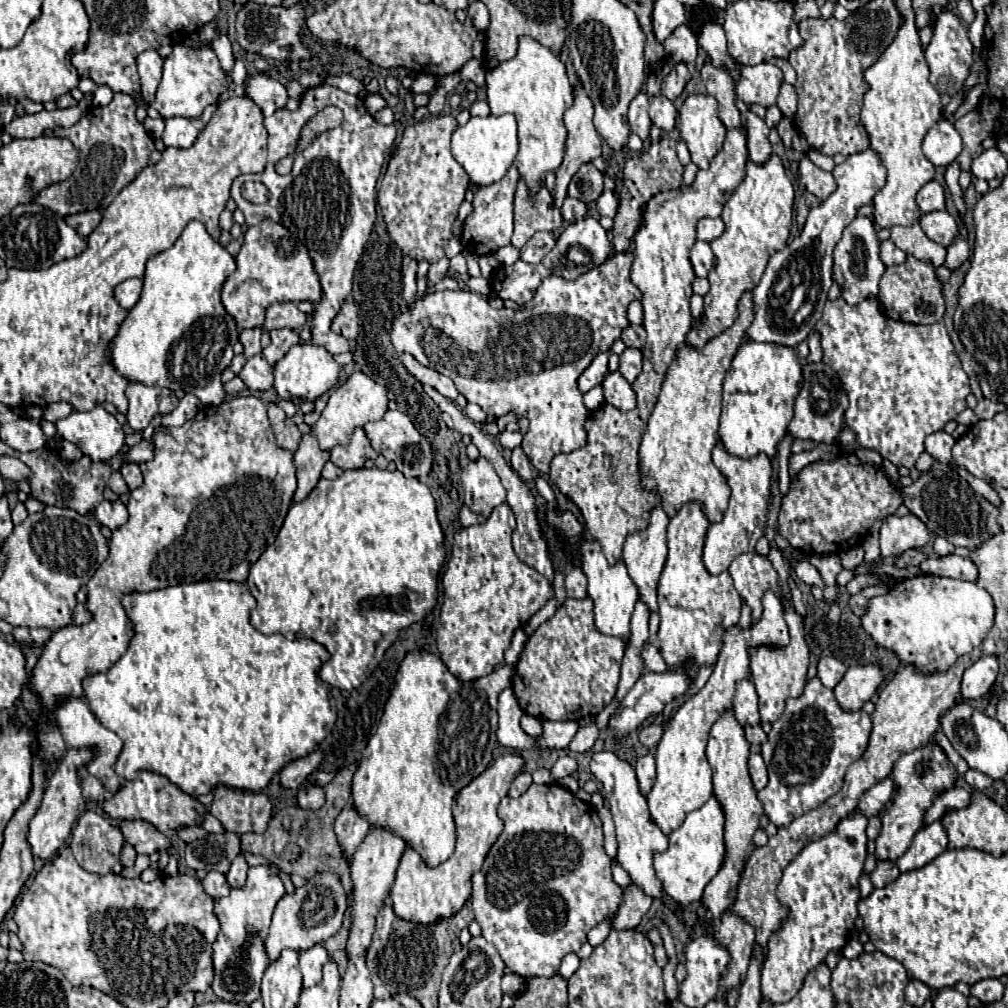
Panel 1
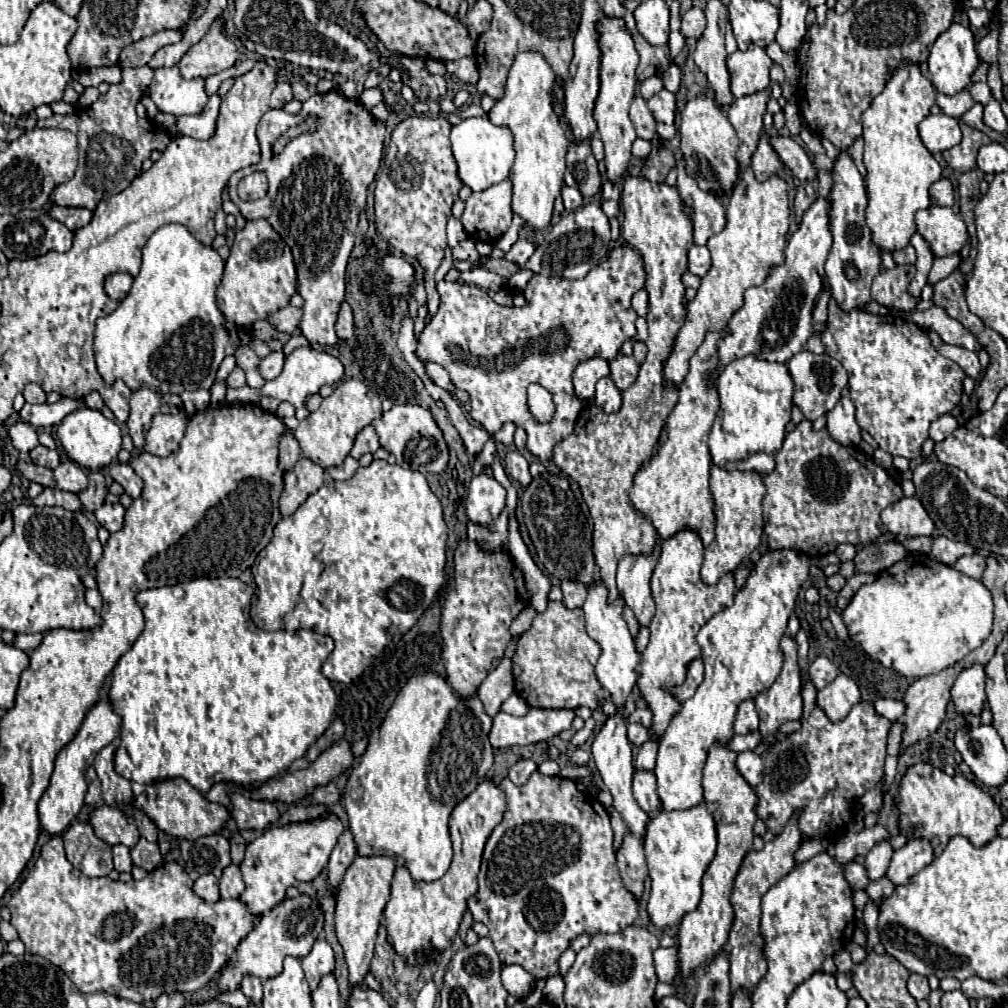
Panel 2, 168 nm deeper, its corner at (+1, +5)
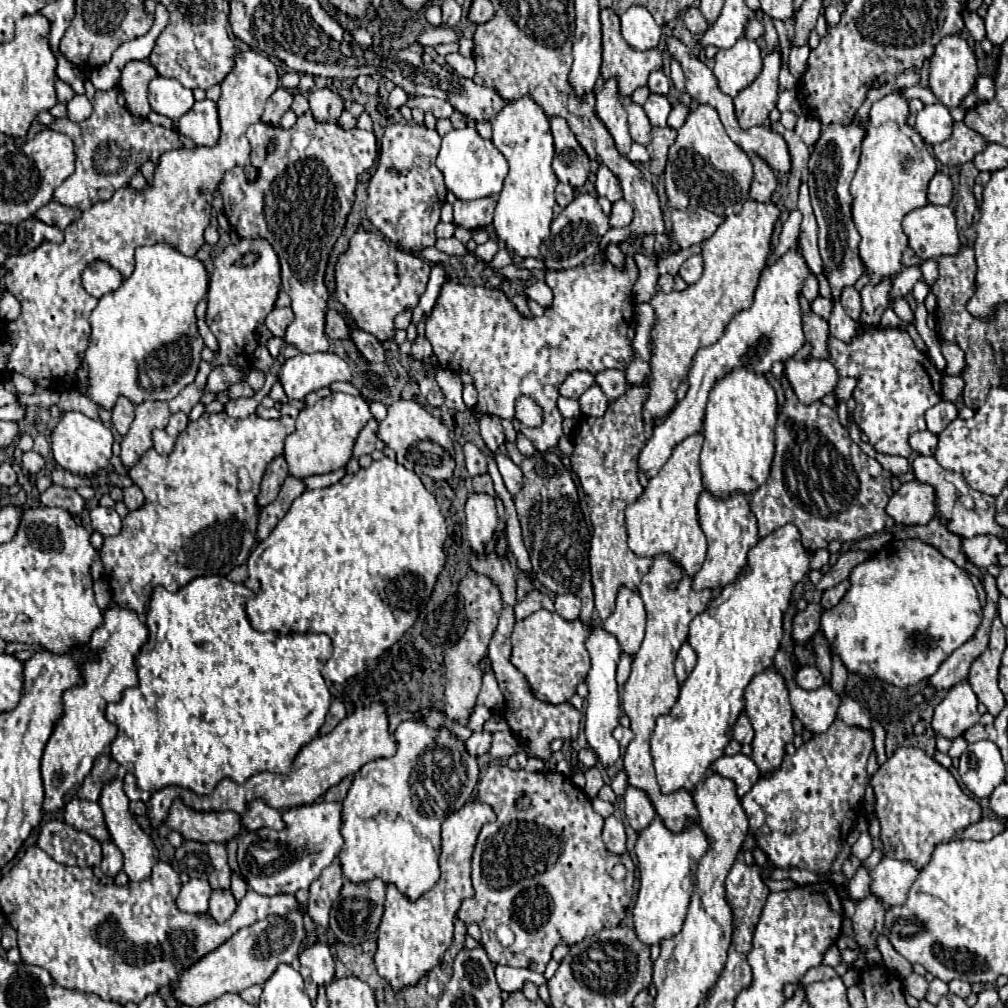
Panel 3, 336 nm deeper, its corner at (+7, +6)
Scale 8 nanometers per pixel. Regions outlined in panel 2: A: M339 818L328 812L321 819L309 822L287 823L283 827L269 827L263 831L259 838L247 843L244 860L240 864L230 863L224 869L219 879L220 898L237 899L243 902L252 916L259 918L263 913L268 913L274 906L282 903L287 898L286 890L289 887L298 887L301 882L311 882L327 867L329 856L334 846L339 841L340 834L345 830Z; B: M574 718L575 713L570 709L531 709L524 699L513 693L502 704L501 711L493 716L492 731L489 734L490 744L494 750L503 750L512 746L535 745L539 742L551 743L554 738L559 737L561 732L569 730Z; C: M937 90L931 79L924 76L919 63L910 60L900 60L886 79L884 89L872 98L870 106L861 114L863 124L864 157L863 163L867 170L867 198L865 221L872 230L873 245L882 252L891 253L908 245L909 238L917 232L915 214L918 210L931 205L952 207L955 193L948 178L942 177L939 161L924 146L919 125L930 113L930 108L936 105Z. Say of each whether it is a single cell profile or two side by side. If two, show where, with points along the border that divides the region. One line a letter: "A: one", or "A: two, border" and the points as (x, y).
A: two, border (239, 864), (244, 889), (237, 898)
B: two, border (530, 708), (521, 716), (501, 711)
C: two, border (941, 177), (928, 189), (931, 204)

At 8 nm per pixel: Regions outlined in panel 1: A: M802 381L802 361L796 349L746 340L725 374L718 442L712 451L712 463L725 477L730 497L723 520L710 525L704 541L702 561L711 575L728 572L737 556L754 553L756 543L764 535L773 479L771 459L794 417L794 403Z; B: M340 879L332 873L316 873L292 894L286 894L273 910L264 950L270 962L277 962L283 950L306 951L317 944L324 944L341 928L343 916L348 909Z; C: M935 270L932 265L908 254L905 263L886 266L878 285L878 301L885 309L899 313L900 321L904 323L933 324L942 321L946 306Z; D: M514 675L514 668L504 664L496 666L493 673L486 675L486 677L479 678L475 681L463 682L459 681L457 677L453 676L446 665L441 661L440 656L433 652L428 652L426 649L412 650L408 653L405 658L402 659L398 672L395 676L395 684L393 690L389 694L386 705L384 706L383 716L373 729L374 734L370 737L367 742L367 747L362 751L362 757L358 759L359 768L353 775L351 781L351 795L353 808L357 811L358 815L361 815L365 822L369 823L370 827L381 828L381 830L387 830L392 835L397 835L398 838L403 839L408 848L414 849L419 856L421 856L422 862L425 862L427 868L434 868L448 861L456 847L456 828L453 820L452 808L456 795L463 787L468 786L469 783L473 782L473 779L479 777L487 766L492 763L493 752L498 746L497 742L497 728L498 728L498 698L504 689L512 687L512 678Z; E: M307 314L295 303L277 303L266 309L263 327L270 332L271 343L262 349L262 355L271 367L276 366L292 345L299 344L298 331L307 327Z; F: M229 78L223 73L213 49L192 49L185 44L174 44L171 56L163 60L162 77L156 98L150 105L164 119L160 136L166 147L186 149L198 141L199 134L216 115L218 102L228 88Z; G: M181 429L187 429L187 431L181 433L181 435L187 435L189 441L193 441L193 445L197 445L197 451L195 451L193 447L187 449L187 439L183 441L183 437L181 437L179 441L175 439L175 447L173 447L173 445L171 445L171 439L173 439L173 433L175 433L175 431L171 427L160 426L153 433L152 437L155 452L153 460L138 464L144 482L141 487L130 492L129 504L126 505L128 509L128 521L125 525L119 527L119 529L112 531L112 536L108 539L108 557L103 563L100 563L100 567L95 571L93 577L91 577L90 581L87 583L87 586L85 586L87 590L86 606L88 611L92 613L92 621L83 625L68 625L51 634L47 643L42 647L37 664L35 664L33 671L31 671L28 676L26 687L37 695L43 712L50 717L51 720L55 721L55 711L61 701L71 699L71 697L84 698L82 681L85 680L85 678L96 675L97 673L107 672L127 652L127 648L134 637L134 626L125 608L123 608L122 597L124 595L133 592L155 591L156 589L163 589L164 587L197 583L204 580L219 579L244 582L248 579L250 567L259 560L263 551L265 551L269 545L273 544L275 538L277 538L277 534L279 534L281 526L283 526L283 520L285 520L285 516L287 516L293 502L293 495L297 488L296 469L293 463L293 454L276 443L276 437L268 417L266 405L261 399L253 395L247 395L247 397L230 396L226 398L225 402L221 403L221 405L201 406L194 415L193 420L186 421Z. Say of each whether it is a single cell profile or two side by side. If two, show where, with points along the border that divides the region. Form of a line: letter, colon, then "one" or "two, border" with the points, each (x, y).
A: two, border (718, 442), (734, 456), (750, 458), (756, 454), (763, 453), (770, 460)
B: one
C: one
D: one
E: two, border (270, 332), (273, 329), (291, 329), (297, 332)
F: two, border (217, 102), (212, 102), (199, 116), (194, 118), (172, 116), (164, 120)
G: one

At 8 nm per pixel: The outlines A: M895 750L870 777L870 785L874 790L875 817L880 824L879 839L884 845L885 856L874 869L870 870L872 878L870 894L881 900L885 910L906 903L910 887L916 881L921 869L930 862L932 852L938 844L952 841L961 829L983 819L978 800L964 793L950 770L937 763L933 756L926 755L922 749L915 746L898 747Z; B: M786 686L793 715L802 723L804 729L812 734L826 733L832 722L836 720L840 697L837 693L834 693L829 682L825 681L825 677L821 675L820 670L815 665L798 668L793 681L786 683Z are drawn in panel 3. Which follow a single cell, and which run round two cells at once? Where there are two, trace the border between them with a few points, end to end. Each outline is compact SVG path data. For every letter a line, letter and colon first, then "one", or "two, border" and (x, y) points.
A: two, border (885, 857), (890, 856), (900, 860), (908, 860), (919, 871)
B: two, border (794, 679), (800, 687), (807, 690), (818, 688), (827, 682)

